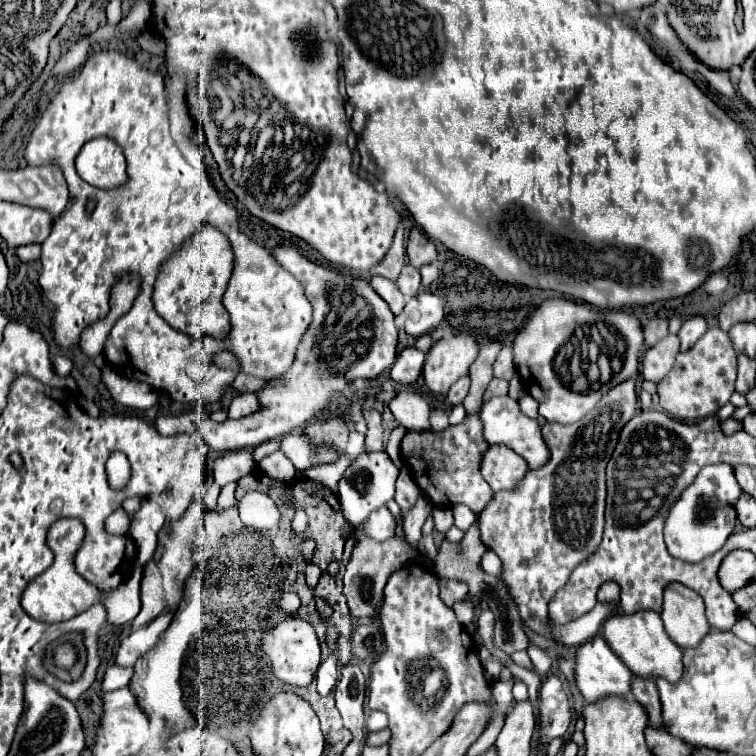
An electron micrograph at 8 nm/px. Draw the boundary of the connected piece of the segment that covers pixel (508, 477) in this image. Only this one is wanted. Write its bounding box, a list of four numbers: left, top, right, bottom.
[481,446,527,492]

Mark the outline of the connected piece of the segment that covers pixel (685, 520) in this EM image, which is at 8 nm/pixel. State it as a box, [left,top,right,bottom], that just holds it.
[665,464,741,562]

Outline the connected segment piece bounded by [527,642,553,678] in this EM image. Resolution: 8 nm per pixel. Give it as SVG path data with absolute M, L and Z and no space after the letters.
M529 642L527 654L529 654L531 662L535 664L535 672L537 672L541 678L545 678L545 676L547 676L547 672L551 670L551 664L553 664L551 656L549 656L547 652L543 652L539 646L535 646L533 642Z

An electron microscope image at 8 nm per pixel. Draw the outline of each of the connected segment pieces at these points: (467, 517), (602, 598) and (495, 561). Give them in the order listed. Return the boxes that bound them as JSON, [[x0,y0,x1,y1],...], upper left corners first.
[[451,506,475,530],[597,582,619,602],[483,550,501,576]]

